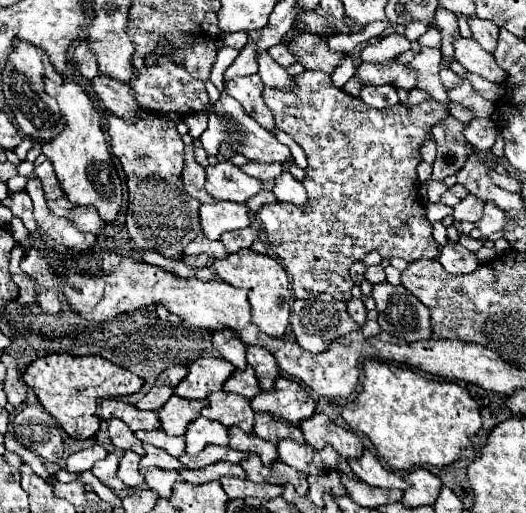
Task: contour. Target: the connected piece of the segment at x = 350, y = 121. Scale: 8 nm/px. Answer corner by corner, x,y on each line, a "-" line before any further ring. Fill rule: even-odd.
303,72
295,76
295,90
281,92
273,88
263,90
263,100
275,116
277,128
287,132
307,154
307,170
303,186
309,196
305,208
293,204
267,204
259,210
257,220
267,238
267,254
281,258
281,264
289,276
289,288
295,298
313,298
321,292
331,294
335,300
347,302
351,298
353,280
349,278
349,266
371,250
377,250
383,258
403,258
415,262
419,258
435,258
439,246
431,236
431,222
425,218
425,210
419,196
419,180
415,174
421,162
419,146
425,140
433,124
445,118
447,106
439,102
425,102
405,108
395,104
391,108
371,108
359,96
347,94
343,88
333,86
329,74

